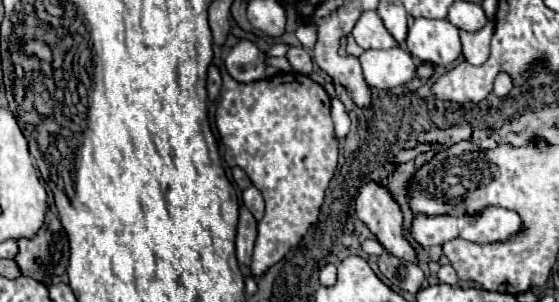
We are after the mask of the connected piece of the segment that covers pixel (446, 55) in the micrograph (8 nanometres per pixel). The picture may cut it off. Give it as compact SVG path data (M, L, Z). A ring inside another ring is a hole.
M414 19L406 45L414 57L432 65L450 65L462 53L458 29L448 19Z

